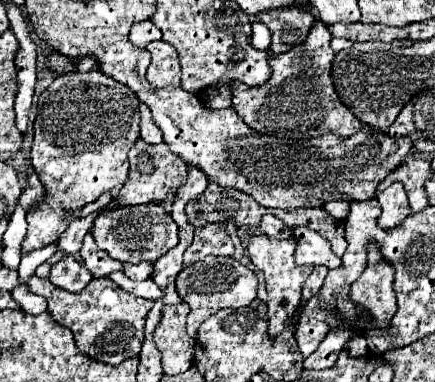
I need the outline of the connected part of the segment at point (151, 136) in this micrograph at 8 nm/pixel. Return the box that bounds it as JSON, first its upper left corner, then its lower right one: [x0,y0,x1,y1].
[140,105,162,145]

